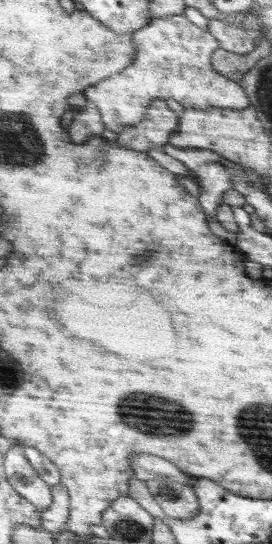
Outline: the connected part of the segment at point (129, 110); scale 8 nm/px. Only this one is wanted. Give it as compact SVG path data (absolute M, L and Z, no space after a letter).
M186 16L156 18L132 36L138 56L133 65L120 73L86 89L84 95L93 102L103 120L103 125L120 133L129 125L141 124L151 101L172 98L186 109L209 110L211 108L245 109L250 105L248 96L240 85L213 69L212 57L218 50L218 40L207 30L198 28Z

